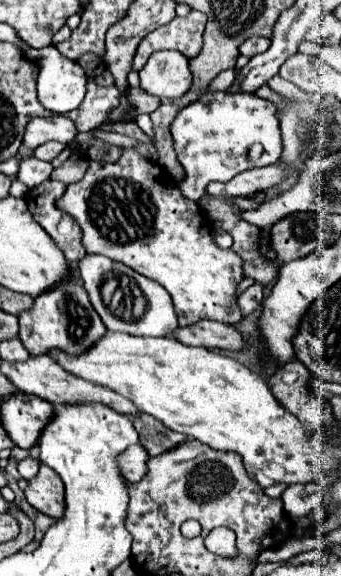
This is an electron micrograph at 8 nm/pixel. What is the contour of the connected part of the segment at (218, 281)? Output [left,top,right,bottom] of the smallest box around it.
[58,148,244,326]

